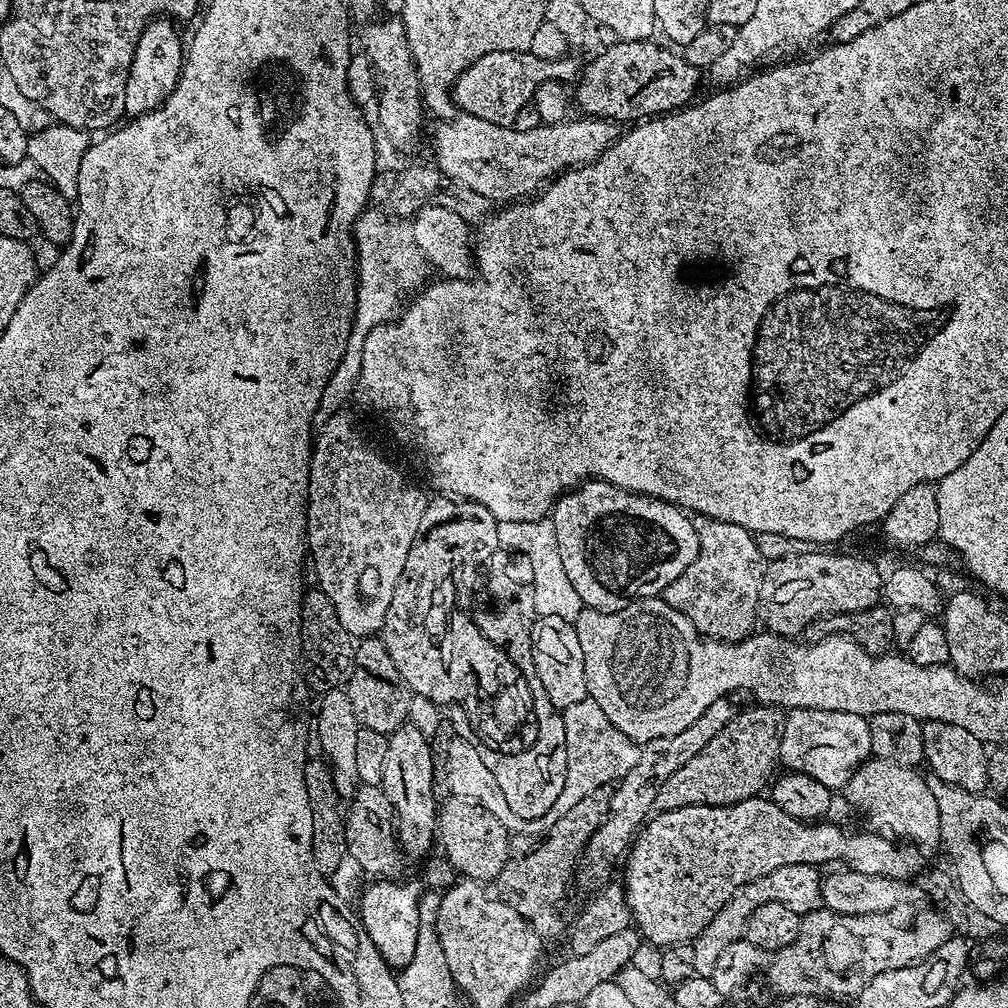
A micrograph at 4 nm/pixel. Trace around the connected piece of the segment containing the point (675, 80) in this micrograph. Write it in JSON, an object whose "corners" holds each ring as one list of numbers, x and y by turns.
{"corners":[[651,39,612,43,616,44,598,53,585,68,583,65,575,81,574,104,584,111,581,113,585,117,613,122,643,122,683,110,697,99,696,87,700,84,702,72,685,63,683,55,667,47,659,48,652,44]]}

